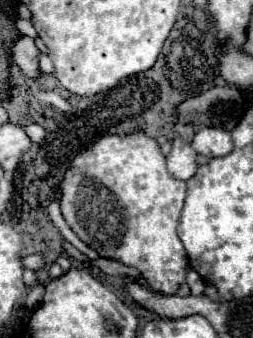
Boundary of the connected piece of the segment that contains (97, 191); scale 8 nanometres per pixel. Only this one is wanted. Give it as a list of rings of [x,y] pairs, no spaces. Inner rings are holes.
[[[143,131],[119,137],[105,135],[93,143],[87,151],[73,159],[71,167],[65,173],[65,181],[61,185],[61,213],[73,233],[91,249],[99,253],[99,257],[119,261],[127,267],[135,267],[141,271],[143,279],[151,285],[153,291],[163,295],[189,295],[187,277],[187,251],[177,235],[177,221],[181,215],[183,199],[185,199],[185,181],[171,177],[165,165],[165,155],[161,153],[155,139],[147,137]]]

